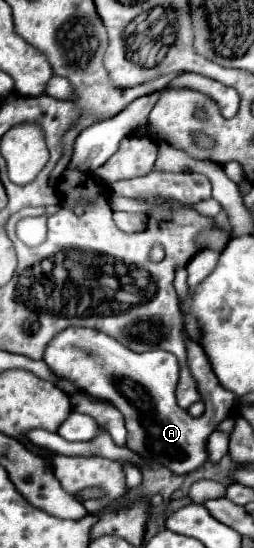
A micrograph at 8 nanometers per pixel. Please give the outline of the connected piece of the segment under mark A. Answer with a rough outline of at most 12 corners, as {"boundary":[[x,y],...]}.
{"boundary":[[68,327],[44,361],[78,391],[110,401],[126,445],[186,475],[238,397],[186,339],[206,405],[177,405],[179,363]]}

